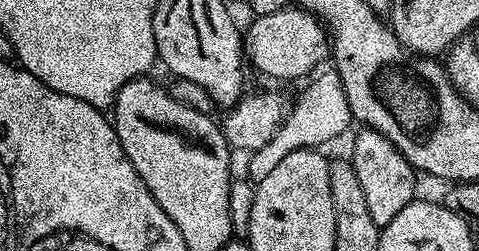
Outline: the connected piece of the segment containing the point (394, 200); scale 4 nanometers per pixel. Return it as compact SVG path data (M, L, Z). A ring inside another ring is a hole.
M365 128L359 131L354 134L354 147L349 163L356 172L356 180L360 180L360 189L364 192L368 212L372 220L376 220L376 224L381 228L387 226L400 213L400 208L415 201L414 177L416 177L416 171L408 164L404 155L380 132Z

